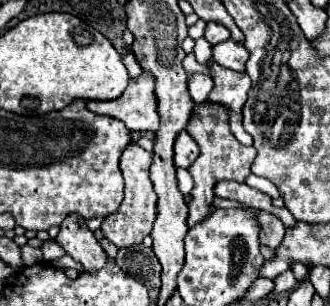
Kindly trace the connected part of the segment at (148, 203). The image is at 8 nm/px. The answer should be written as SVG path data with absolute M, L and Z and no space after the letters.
M130 144L120 156L120 170L122 170L122 176L126 182L126 190L124 190L126 196L124 196L124 202L120 204L120 208L116 212L112 212L108 218L104 218L104 222L100 226L104 238L108 238L118 248L130 248L134 244L140 244L144 240L144 236L148 236L152 232L152 224L156 220L158 196L156 196L152 180L150 180L150 166L152 166L152 154L146 152L144 148L140 148L138 144Z

